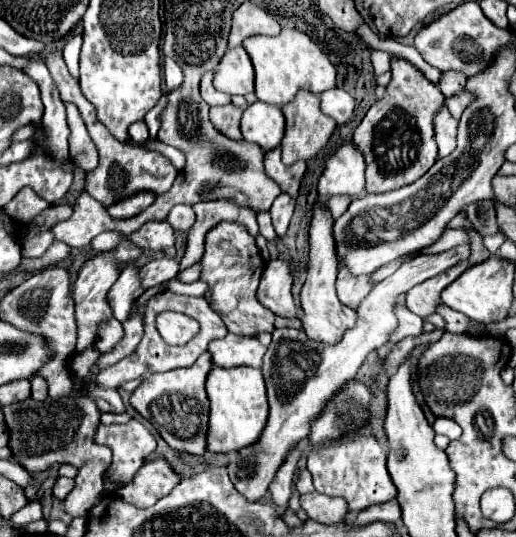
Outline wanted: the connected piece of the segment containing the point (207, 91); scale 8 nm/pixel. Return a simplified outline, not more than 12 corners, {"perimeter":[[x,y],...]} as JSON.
{"perimeter":[[213,72],[201,80],[201,98],[209,106],[229,104],[231,96],[215,90]]}

